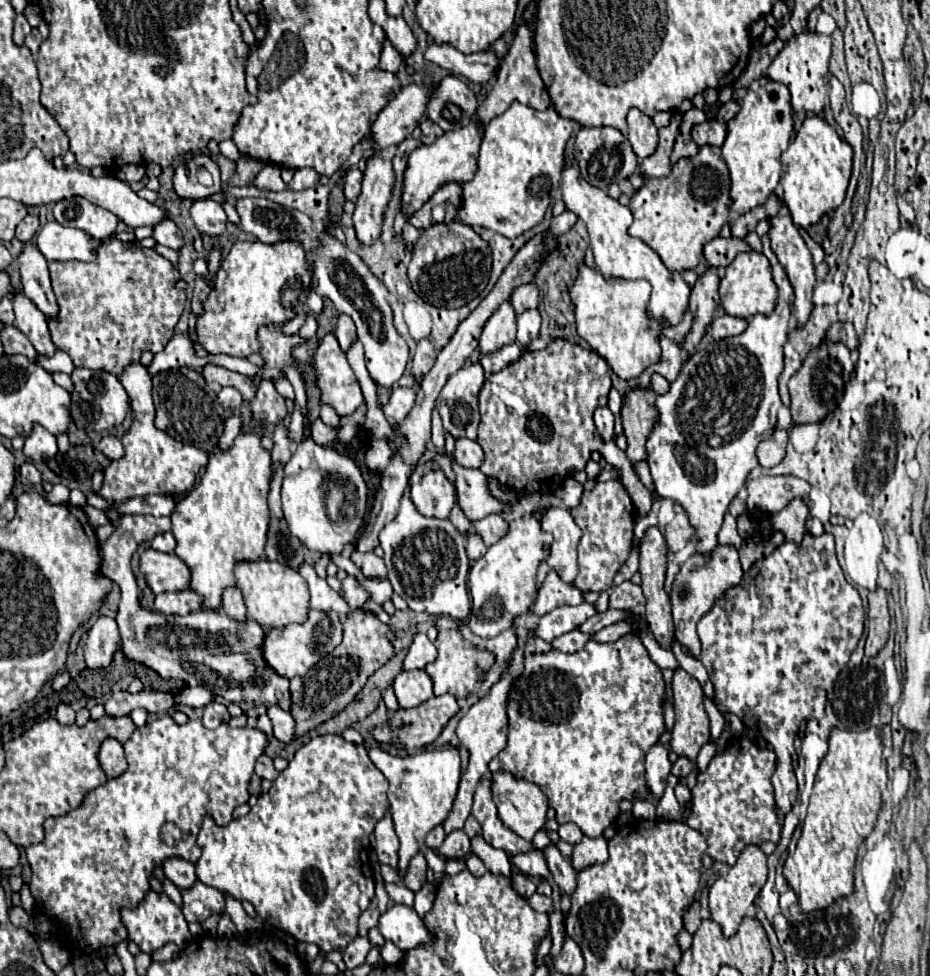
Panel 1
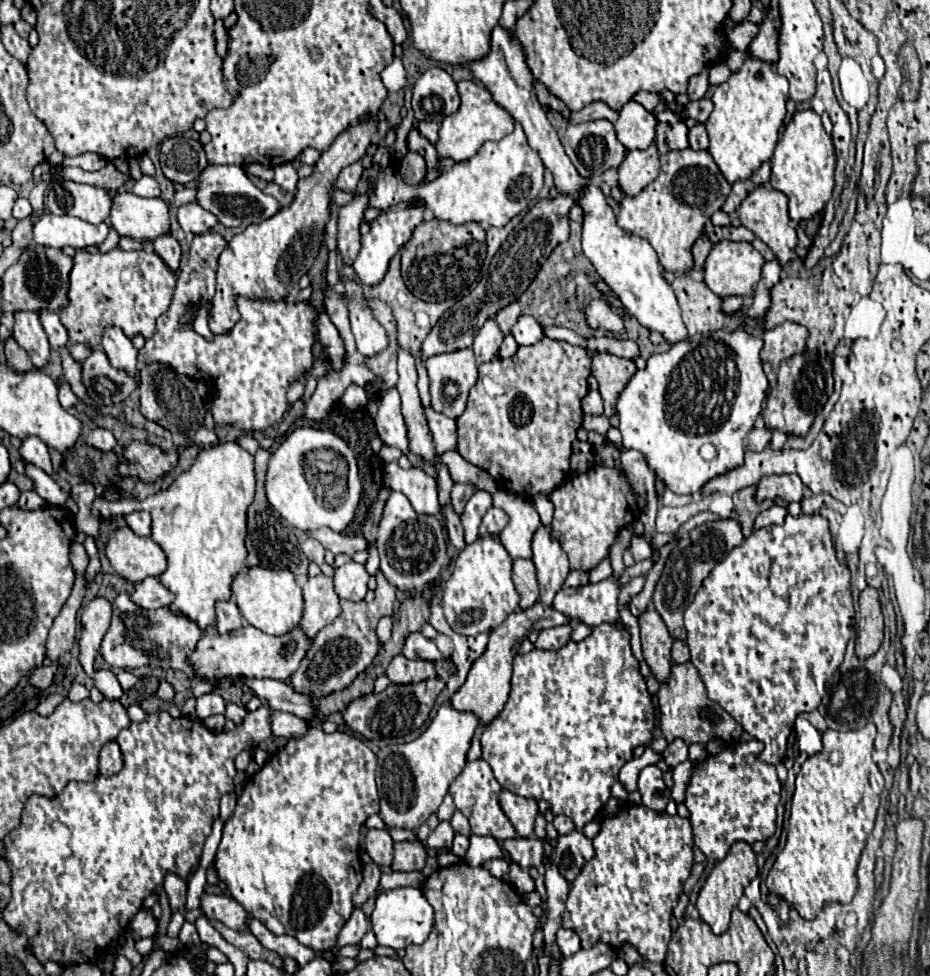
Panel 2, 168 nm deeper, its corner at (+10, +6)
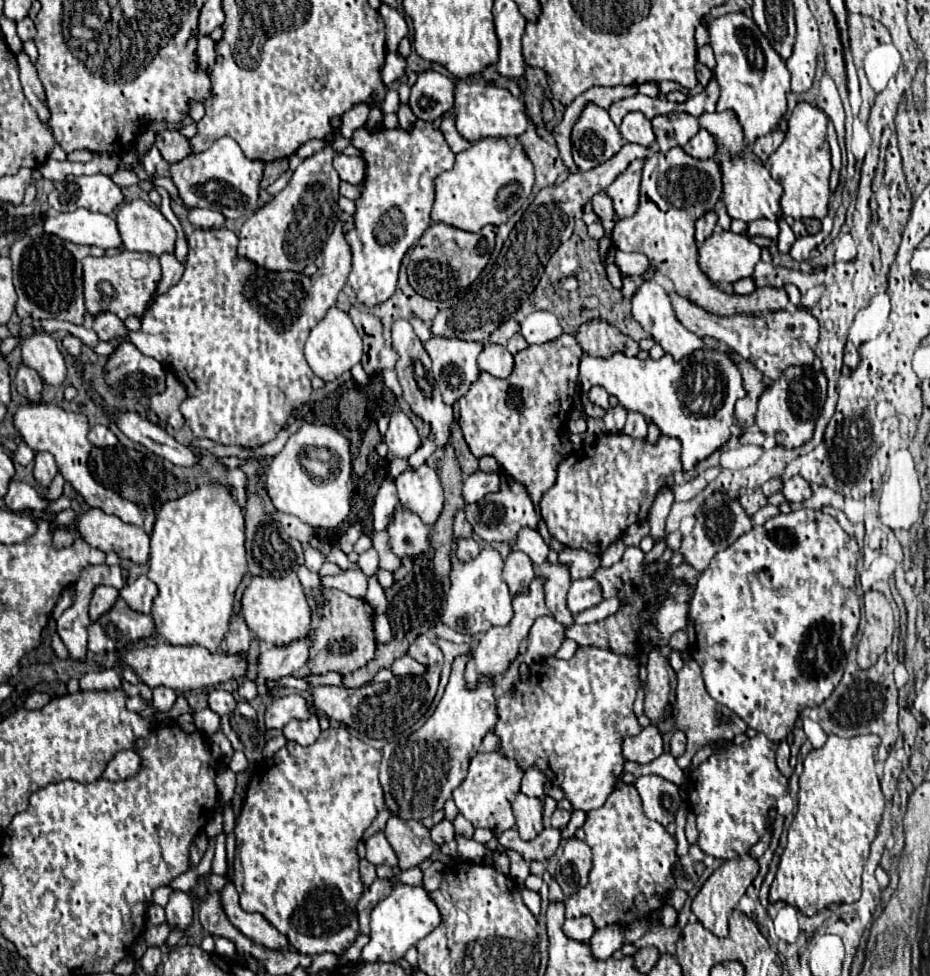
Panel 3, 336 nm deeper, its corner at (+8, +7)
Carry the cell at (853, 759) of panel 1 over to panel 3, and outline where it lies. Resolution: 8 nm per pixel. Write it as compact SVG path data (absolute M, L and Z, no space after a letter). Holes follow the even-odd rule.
M829 735L823 747L813 749L805 757L805 769L799 777L799 809L789 827L787 845L769 889L771 903L785 901L797 907L803 915L813 917L833 903L853 903L861 897L863 865L869 857L869 847L877 835L885 807L885 797L875 771L875 751L879 743L881 739L877 735L857 735L851 739Z

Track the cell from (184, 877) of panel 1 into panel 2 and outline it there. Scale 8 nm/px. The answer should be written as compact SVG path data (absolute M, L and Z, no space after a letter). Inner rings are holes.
M167 874L165 878L165 894L169 898L169 904L171 904L171 912L179 912L185 908L185 898L187 898L187 882L181 880L179 876L175 874Z

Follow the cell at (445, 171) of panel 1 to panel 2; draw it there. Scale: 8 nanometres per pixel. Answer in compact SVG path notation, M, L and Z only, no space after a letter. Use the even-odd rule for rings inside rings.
M461 80L457 84L457 90L459 90L461 104L459 110L453 112L453 116L447 116L443 120L439 130L437 152L441 156L453 158L455 162L461 162L461 160L469 160L485 140L501 140L503 136L513 132L513 118L505 108L501 108L493 100L491 92L483 84L477 84L473 80Z

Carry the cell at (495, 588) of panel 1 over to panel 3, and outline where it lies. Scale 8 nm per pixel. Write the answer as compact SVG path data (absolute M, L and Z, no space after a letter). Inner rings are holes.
M487 547L481 553L461 563L451 571L451 587L447 591L447 607L441 615L441 621L457 633L463 635L481 635L495 625L507 625L513 617L511 609L511 593L507 583L503 581L503 557L499 551Z

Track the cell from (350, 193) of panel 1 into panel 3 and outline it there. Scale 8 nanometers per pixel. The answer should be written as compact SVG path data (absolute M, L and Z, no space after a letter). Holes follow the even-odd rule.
M339 153L333 159L333 167L337 169L341 181L347 181L351 185L361 183L365 177L365 161L361 157L347 157L347 155Z

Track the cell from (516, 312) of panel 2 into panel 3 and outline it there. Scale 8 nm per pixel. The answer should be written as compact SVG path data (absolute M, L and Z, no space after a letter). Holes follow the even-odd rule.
M507 319L505 323L501 323L501 325L491 333L489 341L491 341L491 343L501 343L501 345L505 345L517 331L519 331L519 323L517 323L515 319Z

